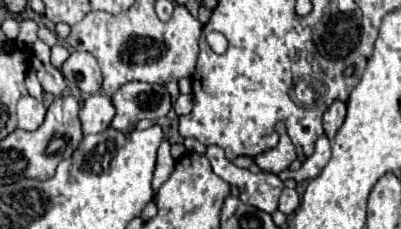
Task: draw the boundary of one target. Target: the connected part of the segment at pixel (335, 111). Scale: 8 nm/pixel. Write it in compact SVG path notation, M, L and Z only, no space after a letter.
M334 102L326 112L324 112L324 134L332 140L338 132L338 128L342 126L344 122L344 116L346 116L346 104L344 102Z

